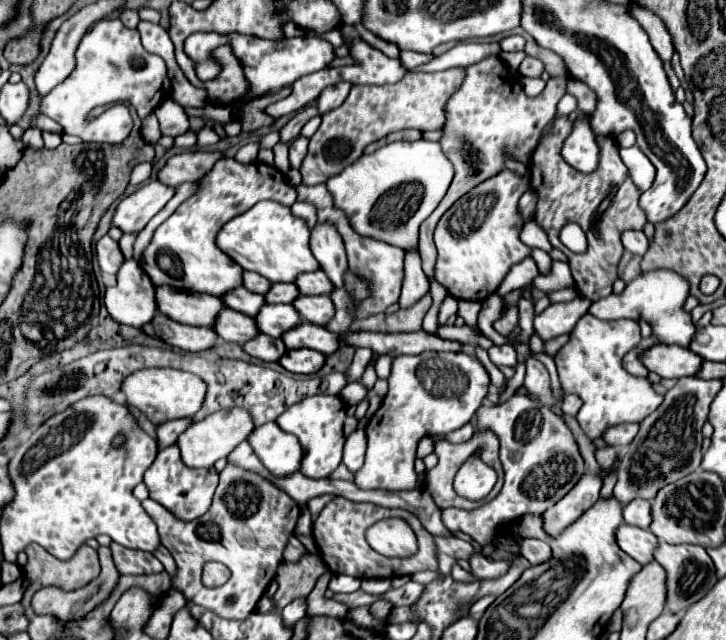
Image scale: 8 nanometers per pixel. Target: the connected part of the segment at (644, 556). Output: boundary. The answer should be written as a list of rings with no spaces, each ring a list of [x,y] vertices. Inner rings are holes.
[[[624,523],[618,527],[616,541],[622,551],[630,553],[630,557],[640,561],[642,565],[654,561],[654,549],[658,547],[658,537],[648,529],[638,529]]]

